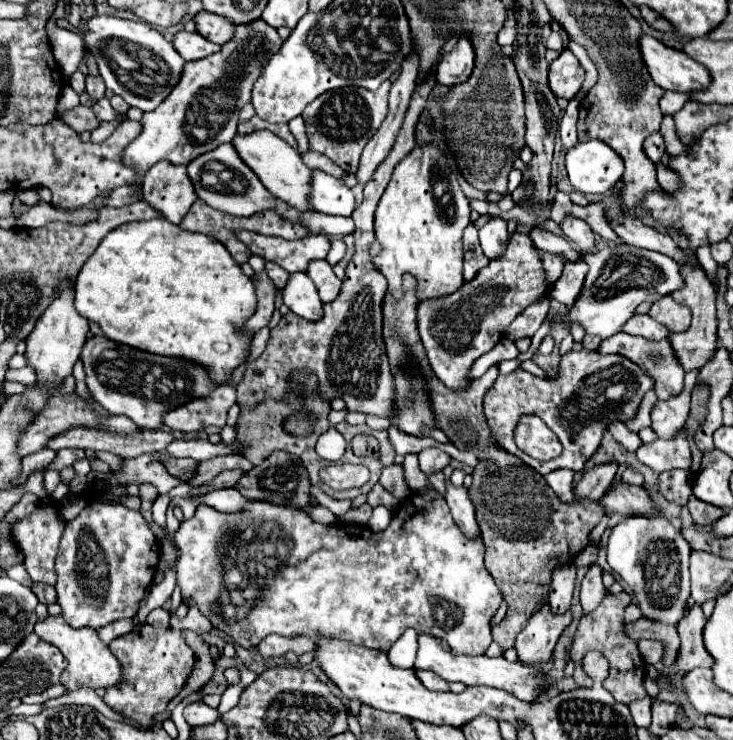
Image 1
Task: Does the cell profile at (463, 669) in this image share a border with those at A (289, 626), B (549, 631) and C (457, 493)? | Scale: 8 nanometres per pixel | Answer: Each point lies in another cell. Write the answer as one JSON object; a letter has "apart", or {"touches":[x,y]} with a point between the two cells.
{"A":{"touches":[450,645]},"B":{"touches":[528,664]},"C":"apart"}

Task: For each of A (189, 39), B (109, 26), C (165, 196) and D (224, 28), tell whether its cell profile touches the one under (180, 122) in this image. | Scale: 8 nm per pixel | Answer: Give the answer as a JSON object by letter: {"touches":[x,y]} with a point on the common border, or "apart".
{"A":{"touches":[205,56]},"B":{"touches":[170,91]},"C":{"touches":[166,160]},"D":{"touches":[231,38]}}

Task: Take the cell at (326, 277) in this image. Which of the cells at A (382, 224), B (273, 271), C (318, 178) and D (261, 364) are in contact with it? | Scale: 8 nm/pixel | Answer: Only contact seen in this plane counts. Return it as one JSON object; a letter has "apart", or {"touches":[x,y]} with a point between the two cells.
{"A":"apart","B":"apart","C":"apart","D":{"touches":[338,294]}}

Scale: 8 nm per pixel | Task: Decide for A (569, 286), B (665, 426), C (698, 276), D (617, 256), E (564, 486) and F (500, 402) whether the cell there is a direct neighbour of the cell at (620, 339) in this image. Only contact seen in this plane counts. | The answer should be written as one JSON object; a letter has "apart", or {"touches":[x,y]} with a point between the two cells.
{"A":"apart","B":{"touches":[671,395]},"C":{"touches":[676,355]},"D":{"touches":[612,335]},"E":"apart","F":{"touches":[633,361]}}

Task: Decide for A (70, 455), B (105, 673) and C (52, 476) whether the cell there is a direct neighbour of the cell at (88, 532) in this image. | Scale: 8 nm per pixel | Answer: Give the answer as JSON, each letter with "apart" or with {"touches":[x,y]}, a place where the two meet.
{"A":"apart","B":{"touches":[75,627]},"C":"apart"}

